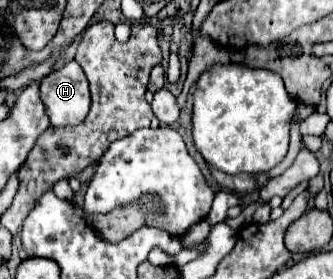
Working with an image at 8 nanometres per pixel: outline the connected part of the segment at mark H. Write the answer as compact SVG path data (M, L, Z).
M69 61L59 71L41 79L41 99L51 125L77 125L89 113L89 85L77 61Z

